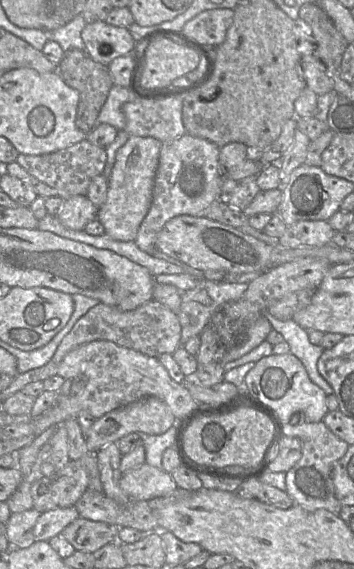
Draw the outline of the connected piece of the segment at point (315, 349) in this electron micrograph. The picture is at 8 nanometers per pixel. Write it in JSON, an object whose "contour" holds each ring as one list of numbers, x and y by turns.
{"contour":[[268,309,264,312,264,316,269,320,272,328,279,332,289,344,290,353,302,362,311,381,322,388,326,395,334,394,332,387,320,375,317,368,318,360,324,349,309,341,308,331,293,319,279,320,275,318,269,314]]}

